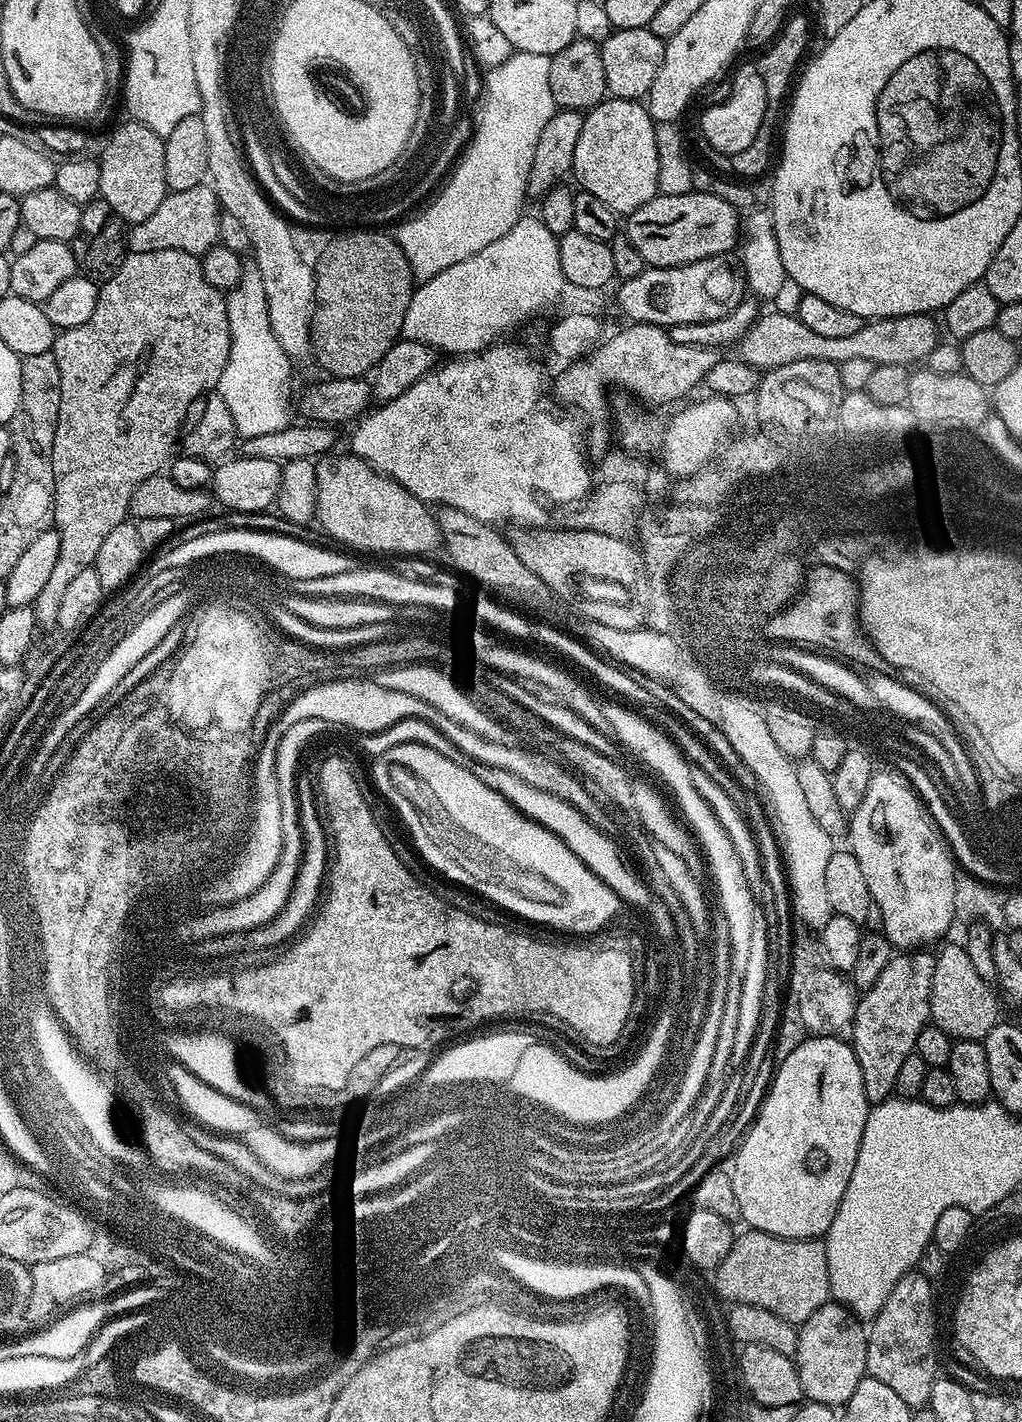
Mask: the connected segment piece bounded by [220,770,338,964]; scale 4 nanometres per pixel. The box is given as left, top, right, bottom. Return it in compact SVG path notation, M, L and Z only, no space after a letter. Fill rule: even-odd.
M312 770L301 771L296 777L296 791L300 798L300 836L303 848L303 859L298 862L294 875L294 890L290 890L287 902L282 902L278 910L274 910L268 918L248 928L224 930L220 932L220 964L265 964L267 958L262 948L287 949L314 926L323 911L323 904L329 900L334 885L335 858L337 844L322 840L322 830L318 826L314 806L312 806Z

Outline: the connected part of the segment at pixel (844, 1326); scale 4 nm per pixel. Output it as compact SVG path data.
M829 1302L810 1314L805 1324L799 1325L794 1357L805 1397L814 1404L843 1406L867 1373L867 1349L868 1333L865 1325L843 1304Z

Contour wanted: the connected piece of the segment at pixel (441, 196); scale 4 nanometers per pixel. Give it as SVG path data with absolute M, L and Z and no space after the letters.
M513 51L512 56L506 58L501 65L489 68L483 73L484 105L480 108L480 117L478 115L475 117L471 139L468 140L462 155L455 161L450 175L443 181L444 189L440 193L437 191L427 201L428 208L422 209L417 216L409 215L404 220L409 219L405 224L400 222L395 225L397 228L396 232L394 231L394 238L402 254L406 254L410 262L410 270L417 281L432 280L434 274L442 274L442 270L450 270L454 262L462 262L465 258L478 254L485 246L490 246L490 242L498 242L498 238L502 238L502 234L509 232L514 222L520 220L525 211L524 200L526 201L528 196L530 162L534 162L534 150L538 146L538 138L542 138L542 130L546 130L546 122L550 122L552 115L558 111L550 94L551 61L552 57L546 54Z

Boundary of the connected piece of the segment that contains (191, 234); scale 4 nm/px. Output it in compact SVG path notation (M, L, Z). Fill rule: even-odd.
M205 182L190 190L169 192L162 206L142 222L131 225L126 232L128 252L146 250L182 250L186 254L200 258L215 247L220 240L220 200L211 183Z

